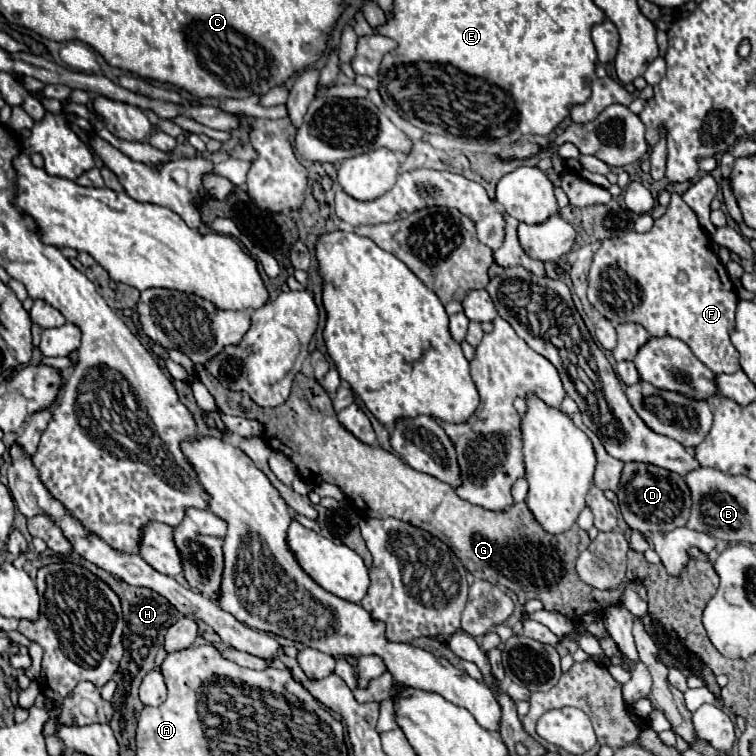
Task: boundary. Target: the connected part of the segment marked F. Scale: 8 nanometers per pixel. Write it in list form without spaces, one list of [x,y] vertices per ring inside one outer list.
[[[675,192],[671,196],[671,204],[665,216],[655,220],[649,232],[639,234],[635,230],[621,230],[616,236],[601,242],[601,248],[597,250],[591,264],[587,298],[591,306],[601,312],[613,326],[637,322],[645,330],[649,330],[651,336],[671,336],[683,340],[693,350],[693,354],[715,374],[735,374],[741,370],[739,352],[729,340],[735,328],[737,308],[733,282],[729,280],[729,274],[717,254],[711,250],[711,240],[697,222],[697,216]]]

